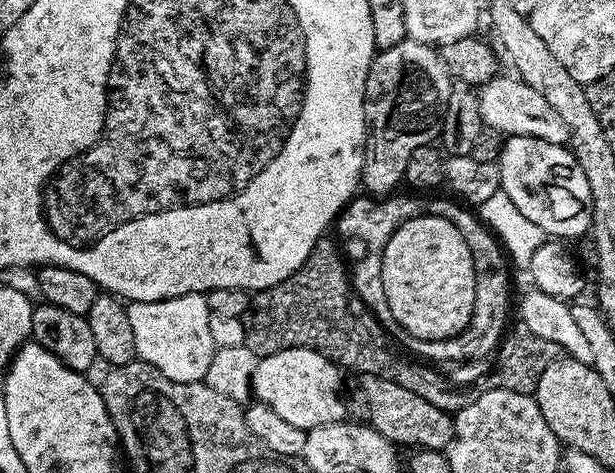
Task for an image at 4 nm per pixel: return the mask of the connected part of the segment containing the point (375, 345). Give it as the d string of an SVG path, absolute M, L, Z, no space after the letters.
M321 238L316 243L306 262L302 262L302 266L298 266L298 270L294 270L290 278L269 288L259 289L251 297L248 313L242 320L245 326L244 347L258 358L278 354L278 350L309 348L330 358L335 364L339 364L341 369L348 371L349 368L350 371L356 372L355 374L393 380L398 382L398 386L409 390L412 388L412 380L416 380L416 362L403 355L396 356L397 349L390 343L388 333L375 317L365 312L362 298L353 290L350 268L347 263L344 265L344 256L340 253L339 246L328 239Z

